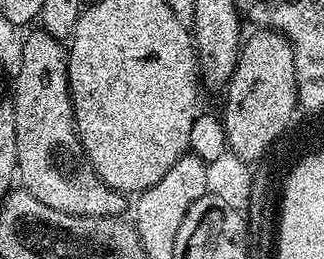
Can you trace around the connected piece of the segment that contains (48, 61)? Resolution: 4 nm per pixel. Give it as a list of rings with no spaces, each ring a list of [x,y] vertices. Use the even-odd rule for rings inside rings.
[[[35,30],[20,48],[20,69],[16,72],[16,171],[23,191],[34,194],[38,202],[46,202],[59,212],[75,216],[120,216],[125,197],[115,192],[102,178],[84,153],[80,135],[76,132],[76,119],[72,109],[72,96],[68,93],[68,54],[65,45],[43,30]]]

